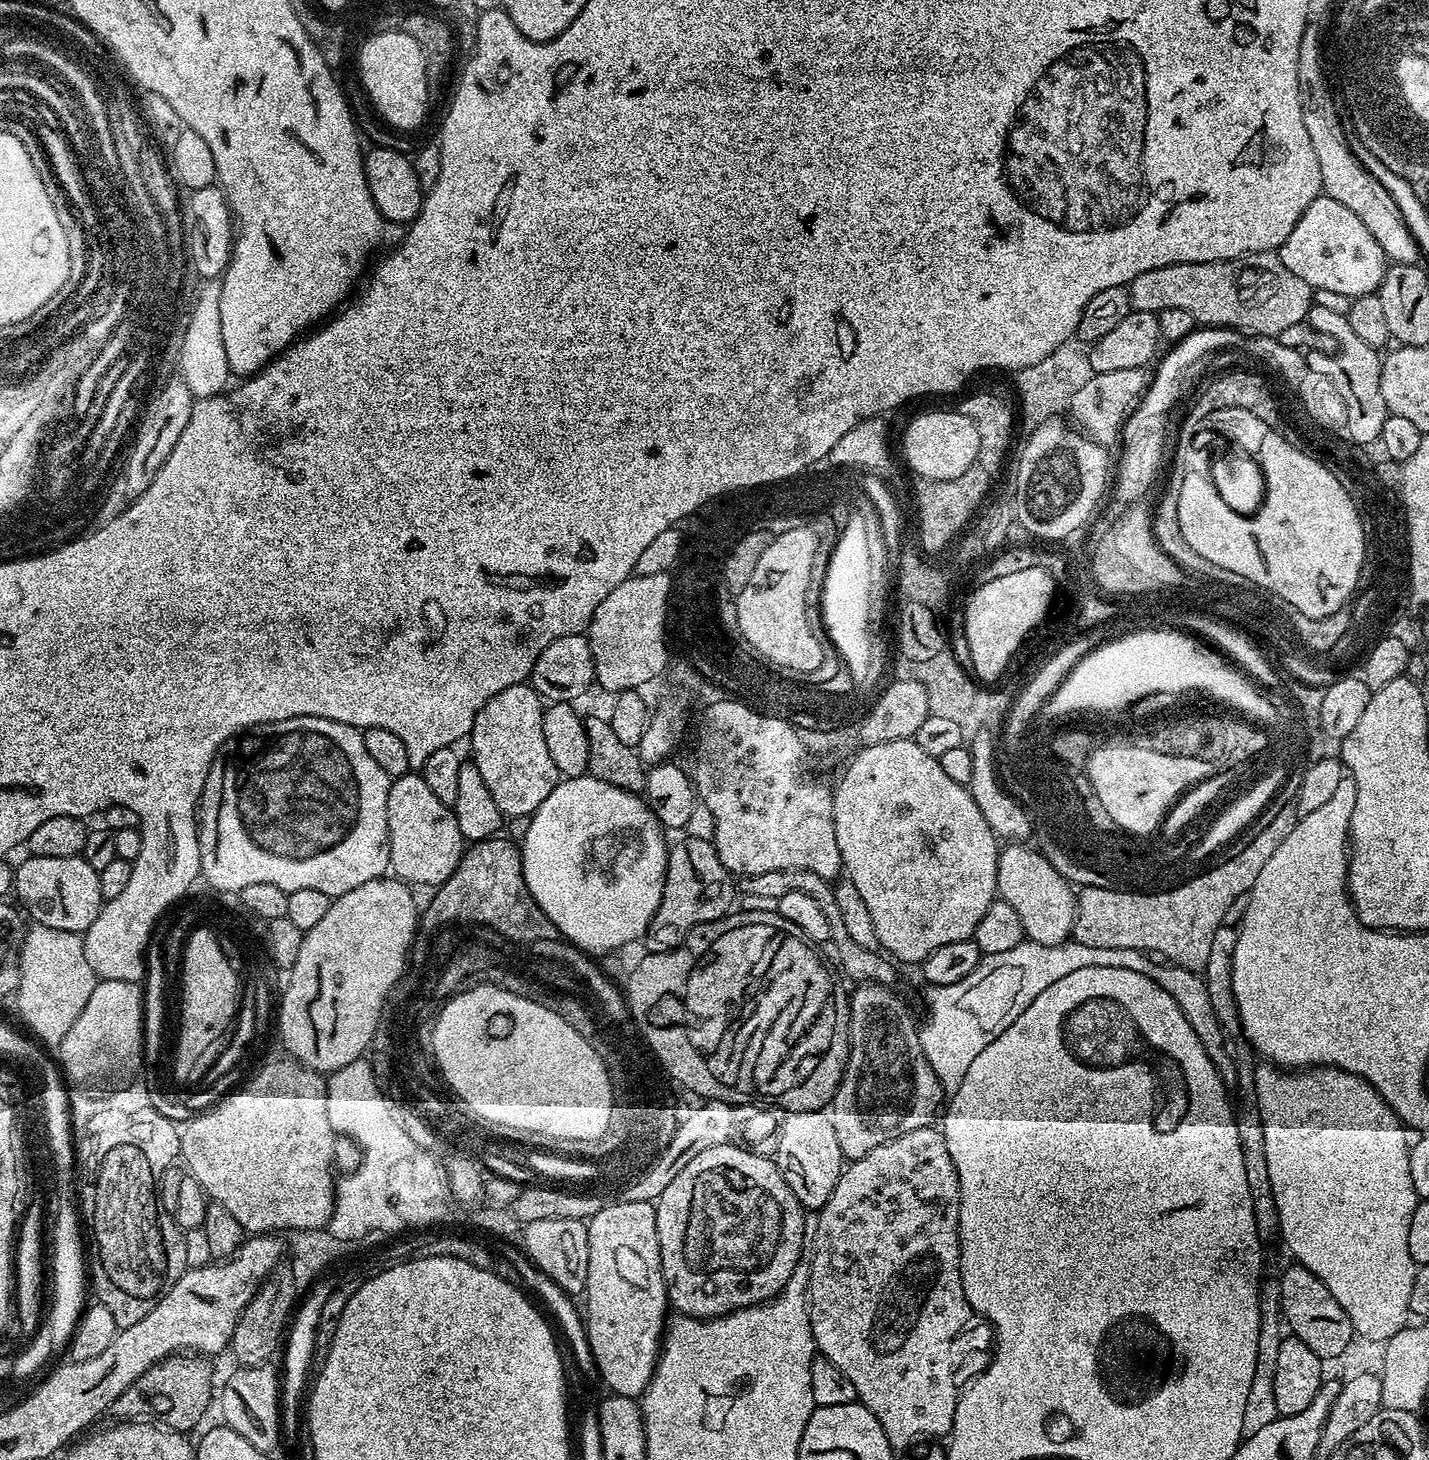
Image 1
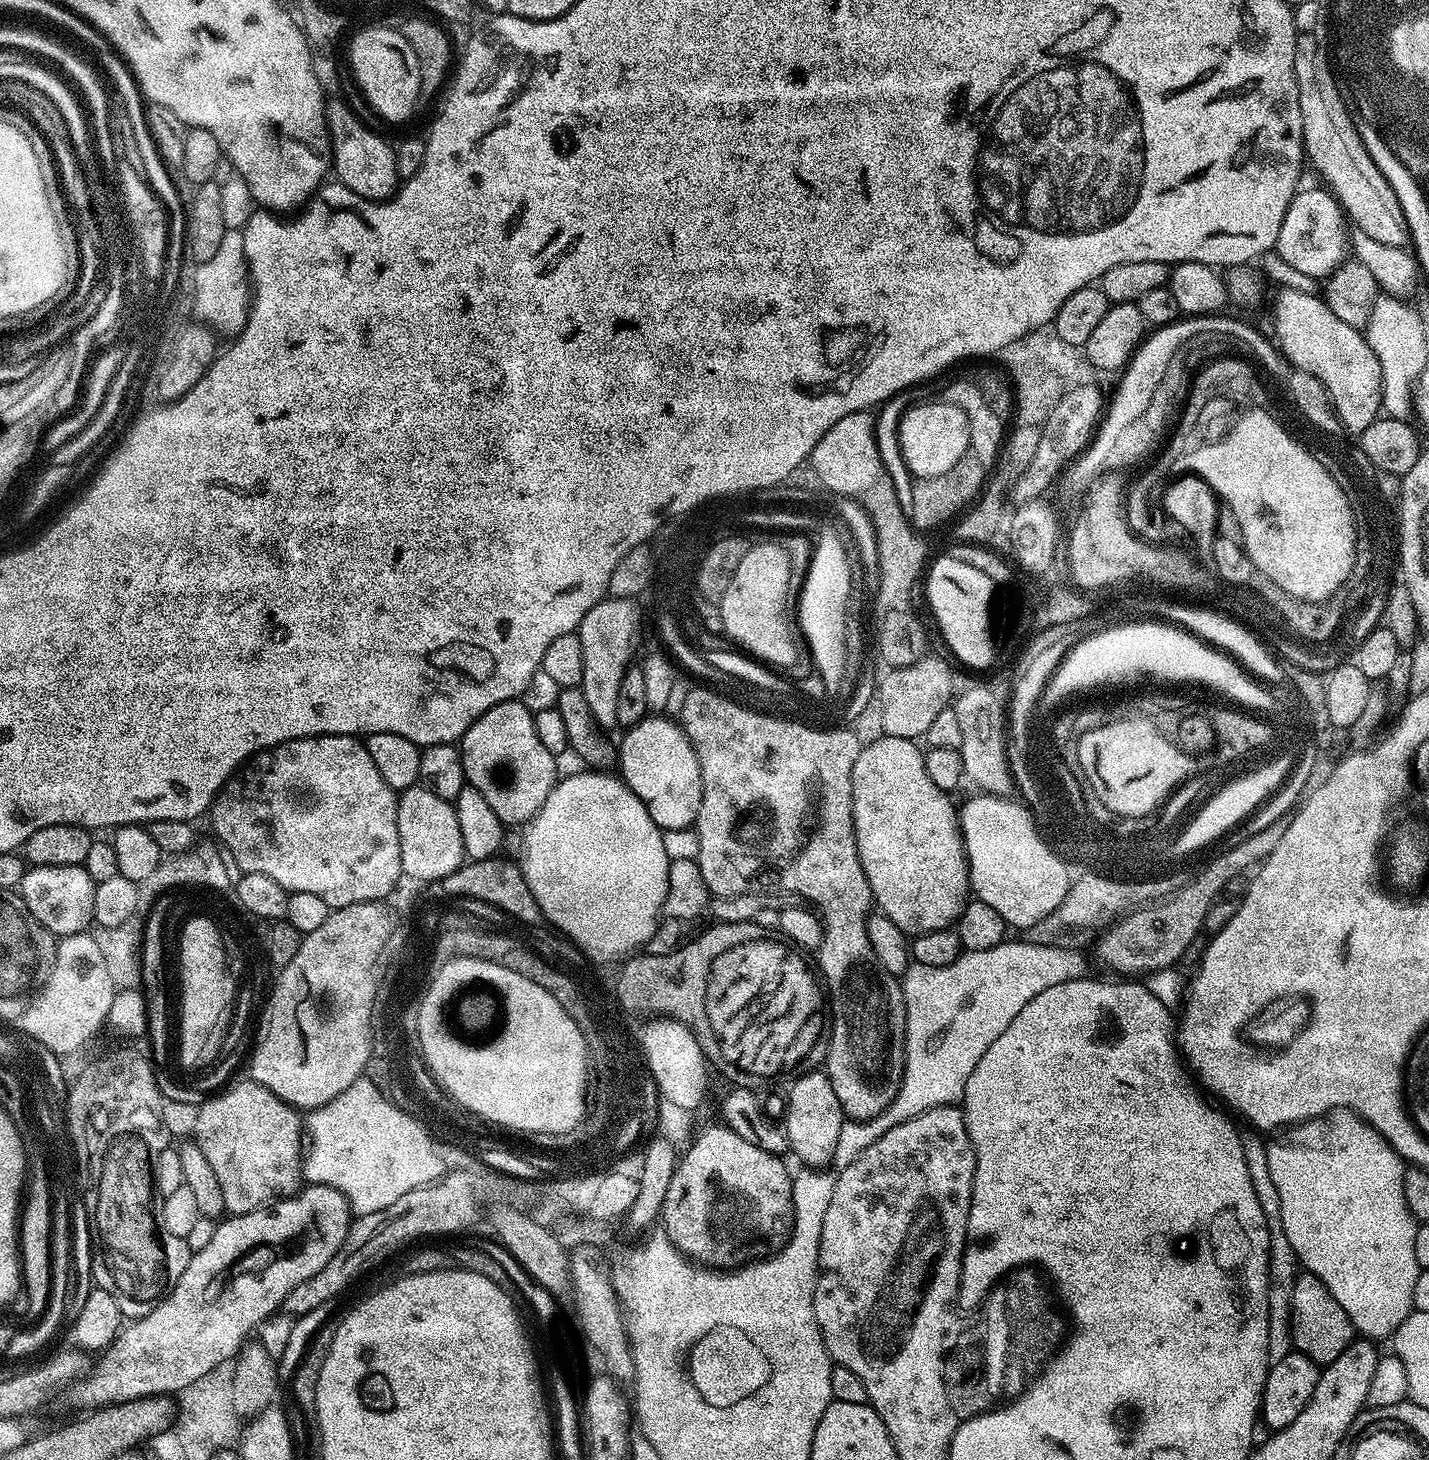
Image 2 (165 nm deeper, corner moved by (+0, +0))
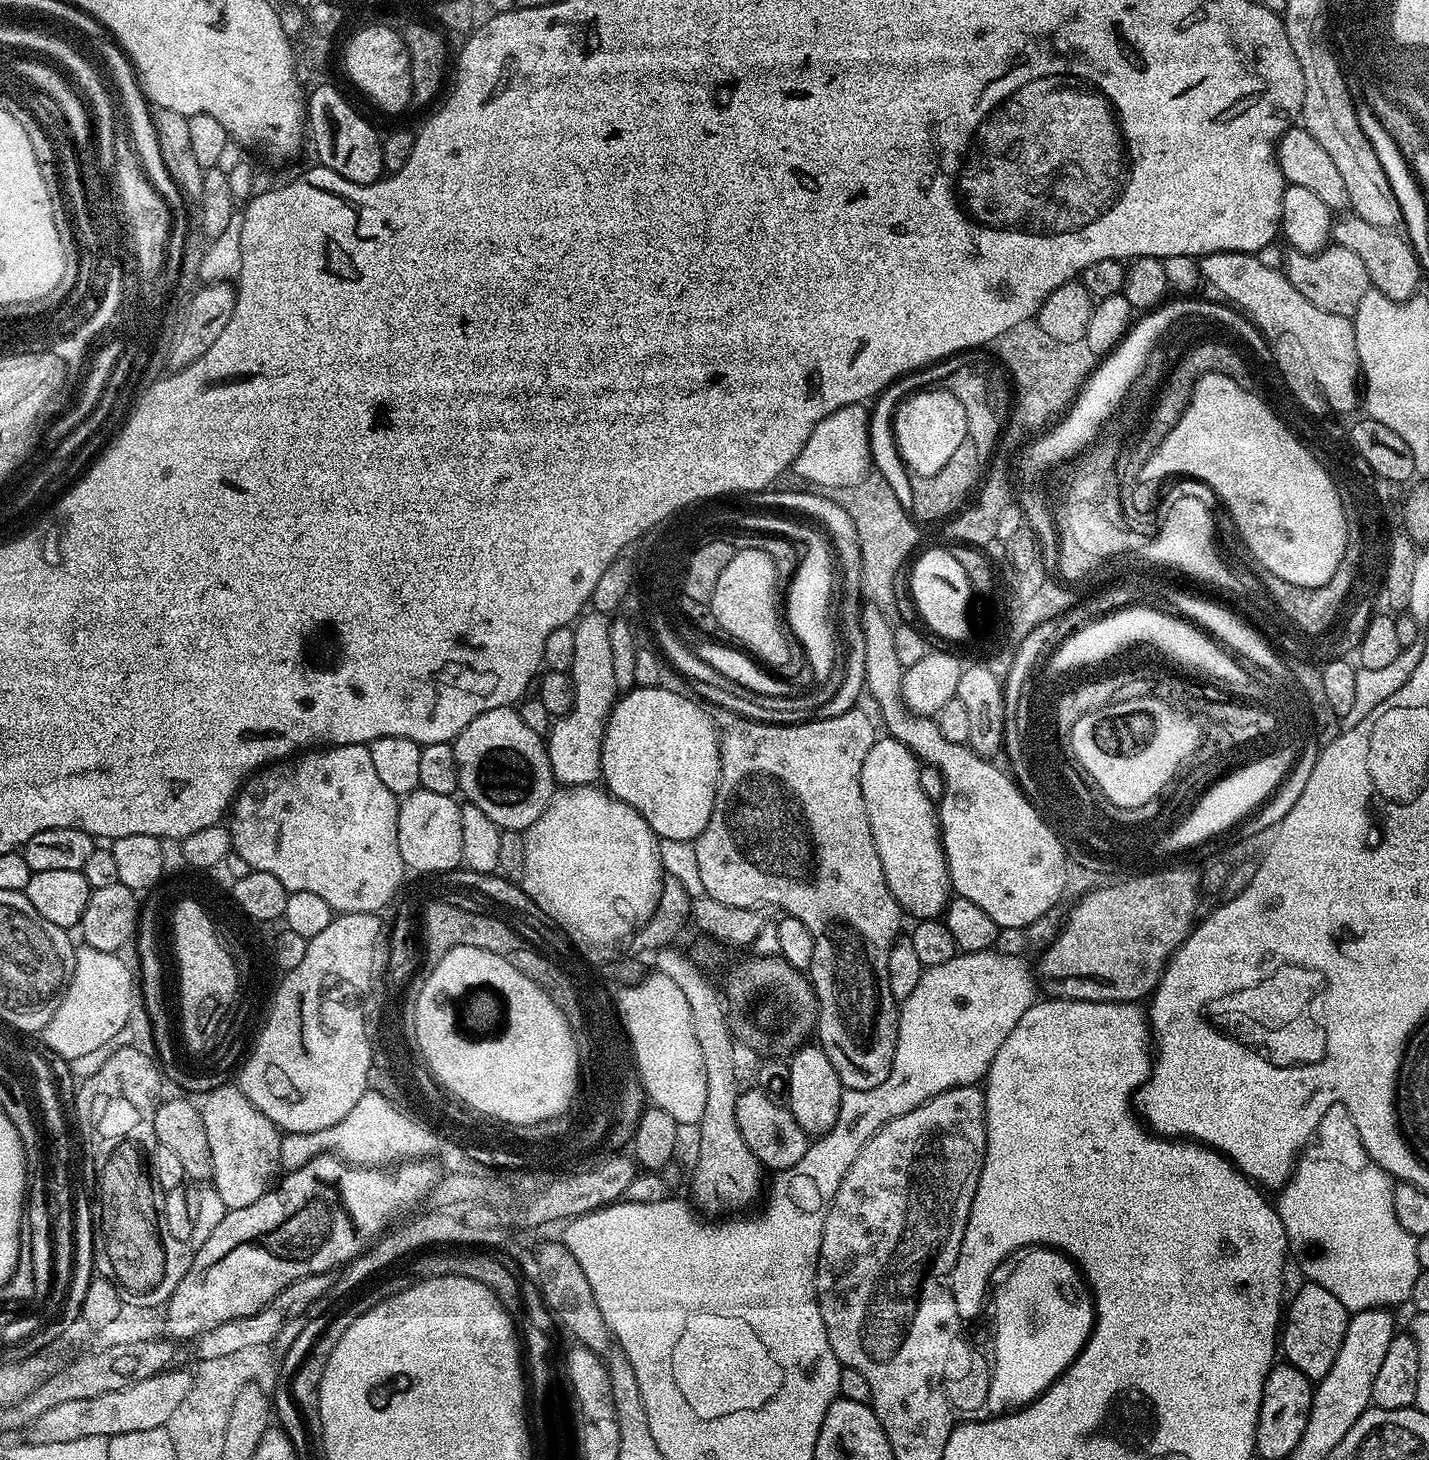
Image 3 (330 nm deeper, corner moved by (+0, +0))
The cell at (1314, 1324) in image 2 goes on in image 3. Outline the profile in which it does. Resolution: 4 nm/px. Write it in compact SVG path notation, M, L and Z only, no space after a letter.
M1311 1282L1296 1292L1296 1297L1289 1299L1286 1311L1282 1316L1282 1356L1306 1378L1319 1382L1330 1374L1330 1366L1334 1366L1334 1358L1338 1358L1338 1350L1342 1350L1342 1338L1346 1338L1350 1313L1326 1286L1318 1286Z

